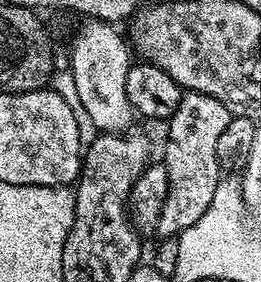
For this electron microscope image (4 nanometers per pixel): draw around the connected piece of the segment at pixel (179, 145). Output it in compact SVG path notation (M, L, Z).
M197 91L181 94L178 109L166 123L168 144L164 147L162 164L168 171L168 195L154 226L161 240L178 237L206 213L218 182L216 138L226 129L229 118L227 108L214 97L199 95Z

